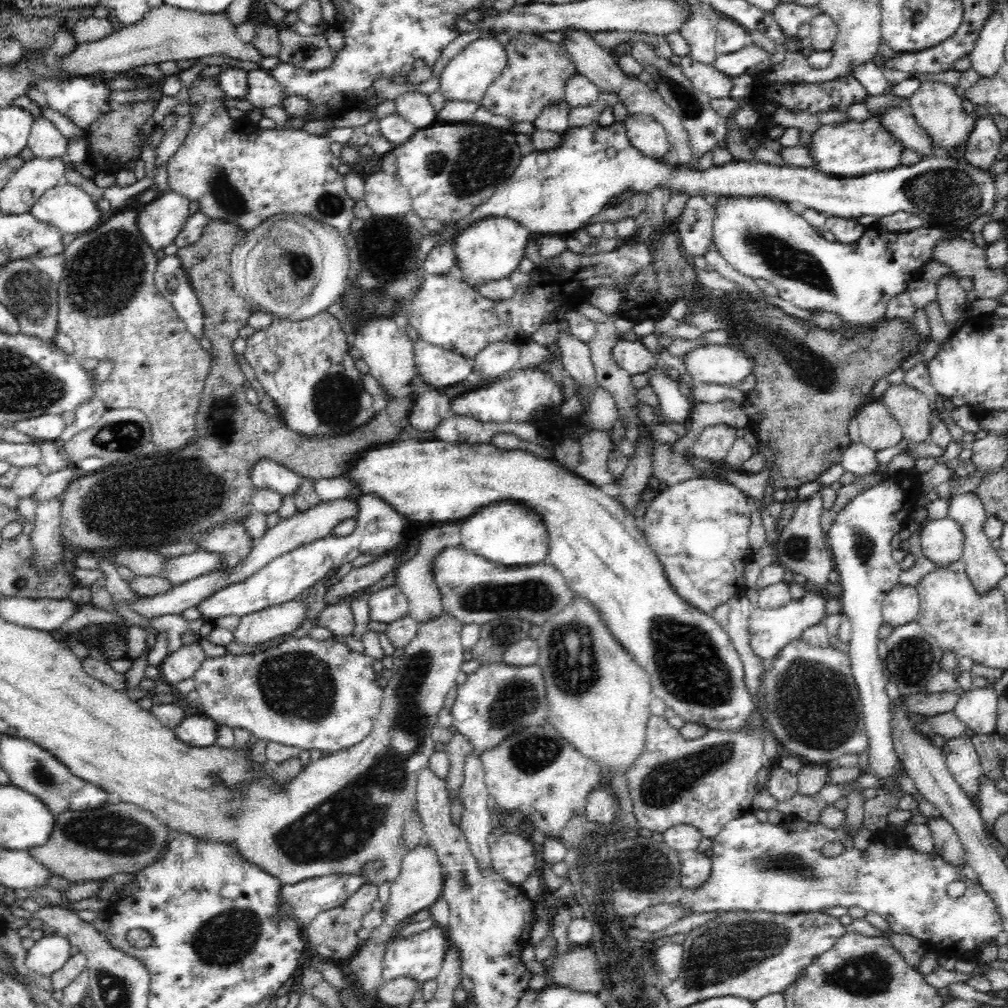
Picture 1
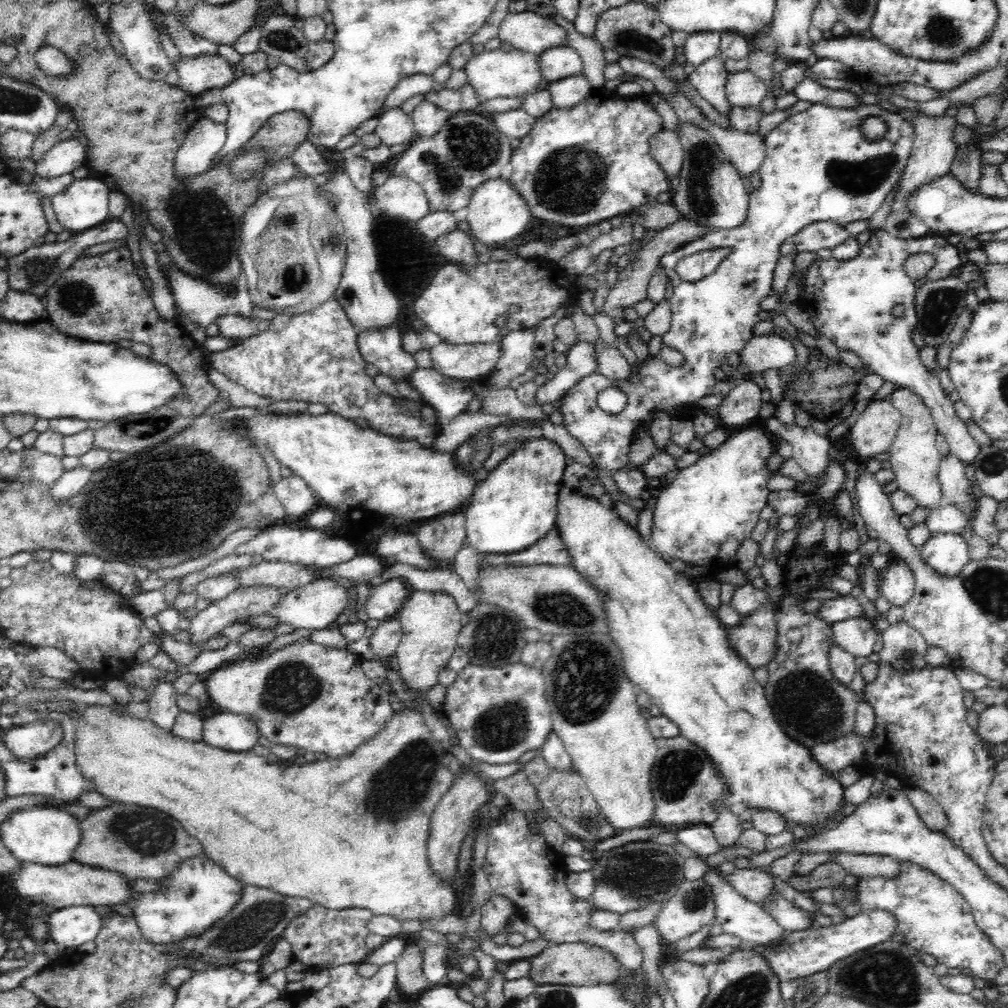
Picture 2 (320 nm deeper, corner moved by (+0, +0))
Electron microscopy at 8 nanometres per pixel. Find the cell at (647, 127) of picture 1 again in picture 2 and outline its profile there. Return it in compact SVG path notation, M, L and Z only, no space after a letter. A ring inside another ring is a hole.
M664 128L649 141L649 148L652 158L666 173L669 183L676 187L684 160L684 150L677 132Z

